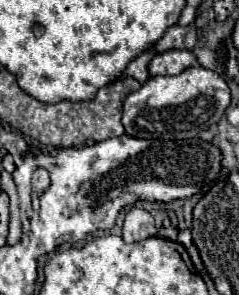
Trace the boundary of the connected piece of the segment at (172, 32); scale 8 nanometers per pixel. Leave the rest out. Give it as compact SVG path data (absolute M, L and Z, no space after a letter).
M171 26L159 42L155 42L155 52L163 54L167 50L191 50L197 42L197 30L189 26Z

